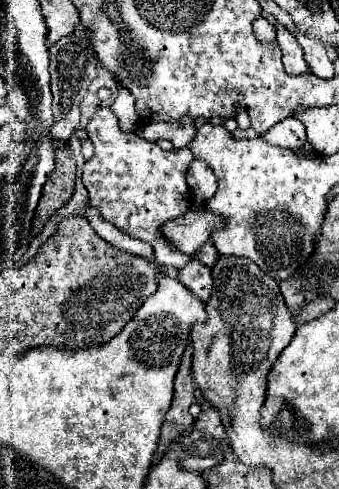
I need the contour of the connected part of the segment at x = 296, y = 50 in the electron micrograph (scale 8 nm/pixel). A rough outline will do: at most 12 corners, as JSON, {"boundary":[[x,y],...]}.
{"boundary":[[282,24],[276,26],[288,74],[308,74],[304,50]]}

